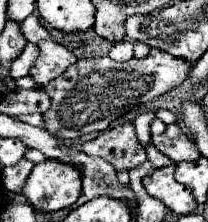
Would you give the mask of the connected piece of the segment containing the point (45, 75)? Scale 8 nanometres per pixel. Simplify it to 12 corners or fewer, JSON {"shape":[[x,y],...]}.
{"shape":[[39,41],[31,67],[39,87],[59,77],[77,57],[55,41]]}

